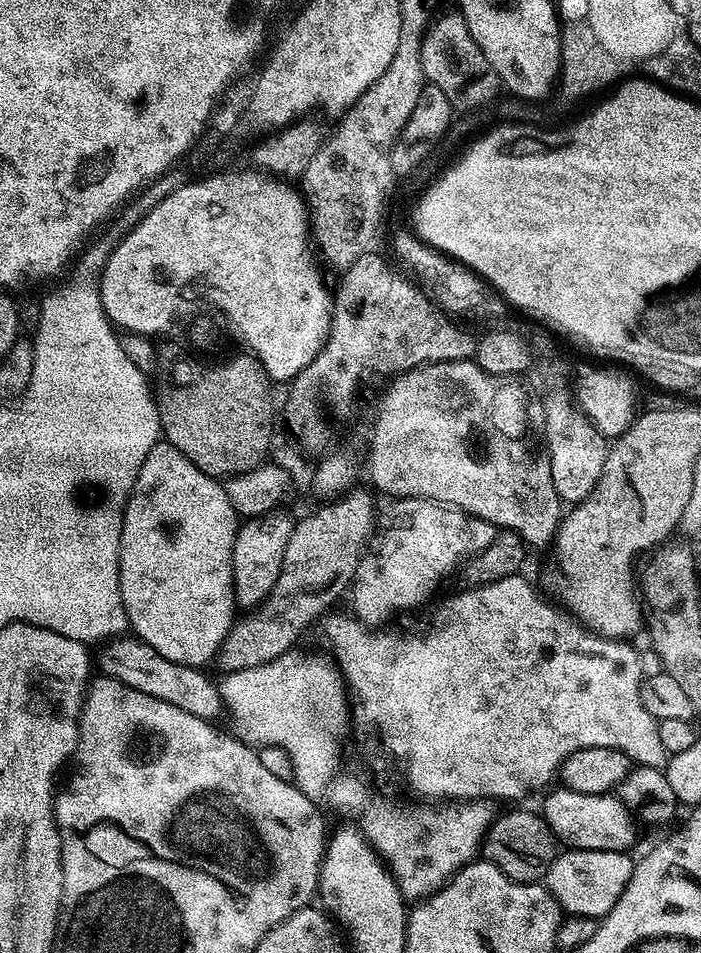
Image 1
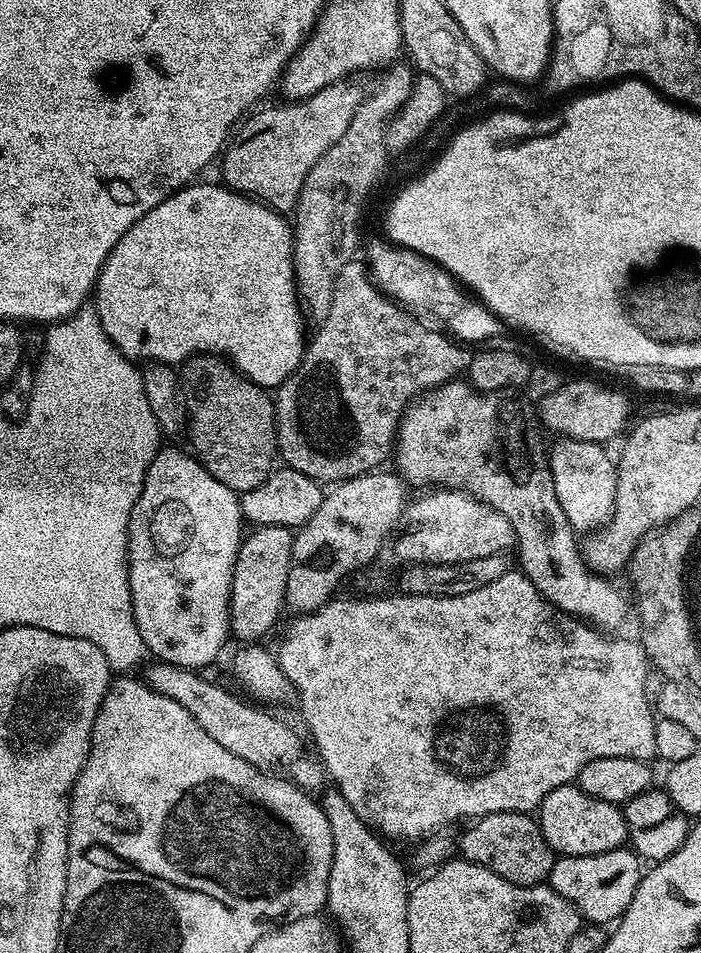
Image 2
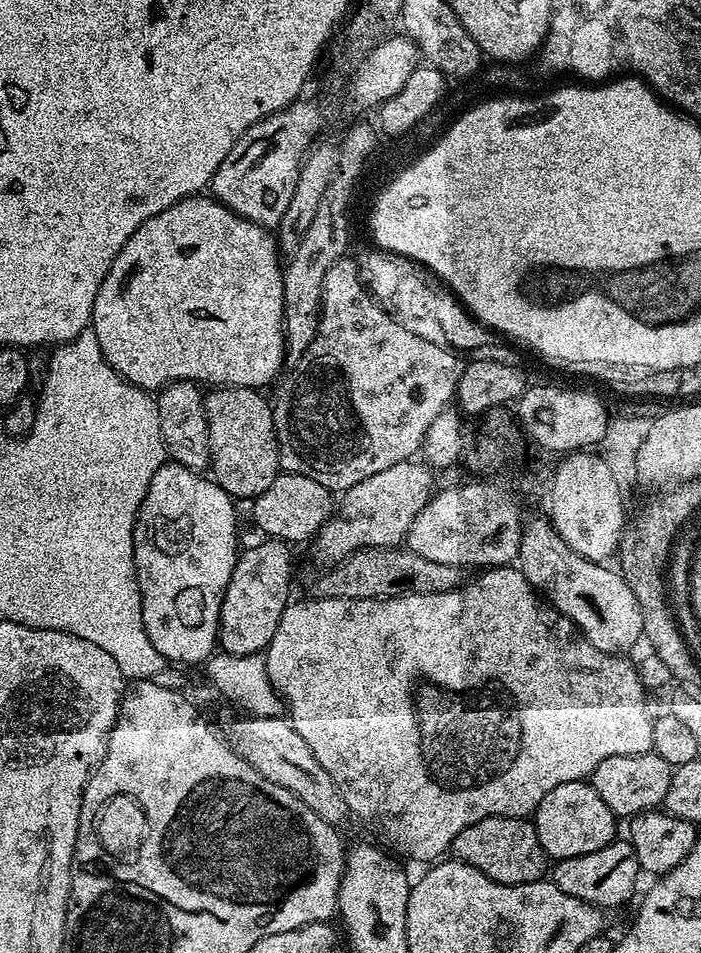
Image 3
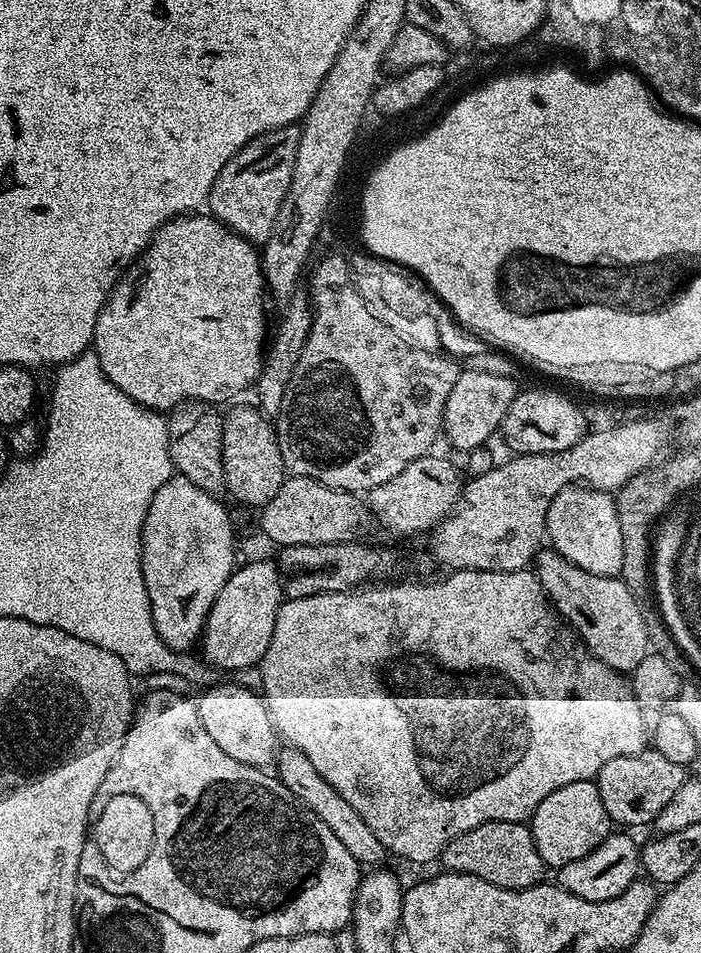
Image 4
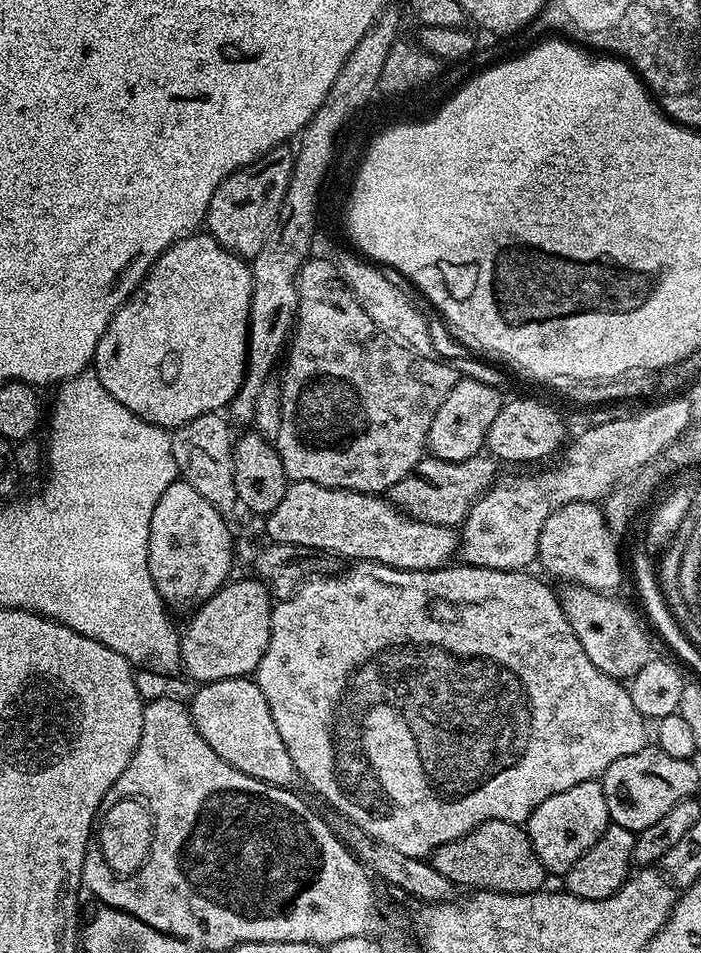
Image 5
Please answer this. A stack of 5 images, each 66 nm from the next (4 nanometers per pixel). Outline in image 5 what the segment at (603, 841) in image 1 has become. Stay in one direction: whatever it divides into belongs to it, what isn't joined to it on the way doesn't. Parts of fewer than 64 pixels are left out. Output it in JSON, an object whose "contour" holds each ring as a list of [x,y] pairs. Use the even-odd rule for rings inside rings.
{"contour":[[[599,779],[578,782],[578,786],[570,786],[570,790],[562,790],[546,802],[542,802],[530,814],[526,822],[526,831],[534,846],[534,854],[542,862],[545,873],[563,874],[602,838],[609,826],[606,794],[602,790]]]}

